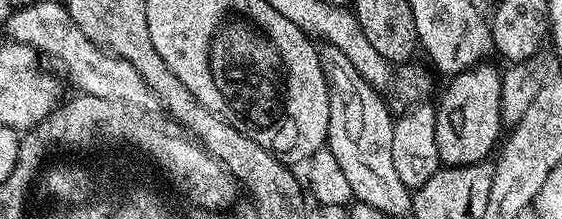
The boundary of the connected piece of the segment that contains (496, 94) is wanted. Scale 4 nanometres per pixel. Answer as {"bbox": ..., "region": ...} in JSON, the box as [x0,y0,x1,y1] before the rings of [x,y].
{"bbox":[435,61,504,167],"region":[[[484,61],[477,67],[471,67],[459,75],[450,76],[447,88],[443,91],[435,107],[437,117],[437,149],[440,164],[448,167],[464,167],[482,163],[491,150],[496,150],[500,142],[499,131],[504,130],[501,117],[501,81],[500,68],[490,67]]]}

